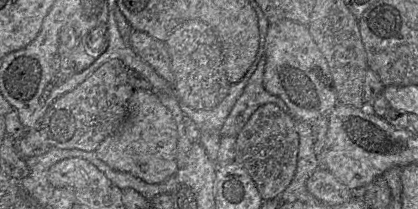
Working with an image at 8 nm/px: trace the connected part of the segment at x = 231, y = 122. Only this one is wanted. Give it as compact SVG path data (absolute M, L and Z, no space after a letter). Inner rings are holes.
M266 52L260 59L257 68L250 77L248 84L244 88L242 95L236 101L232 111L223 124L220 134L222 137L234 136L241 132L245 127L253 113L262 105L266 103L274 103L281 110L288 112L284 101L269 93L263 85L263 77L266 68Z

